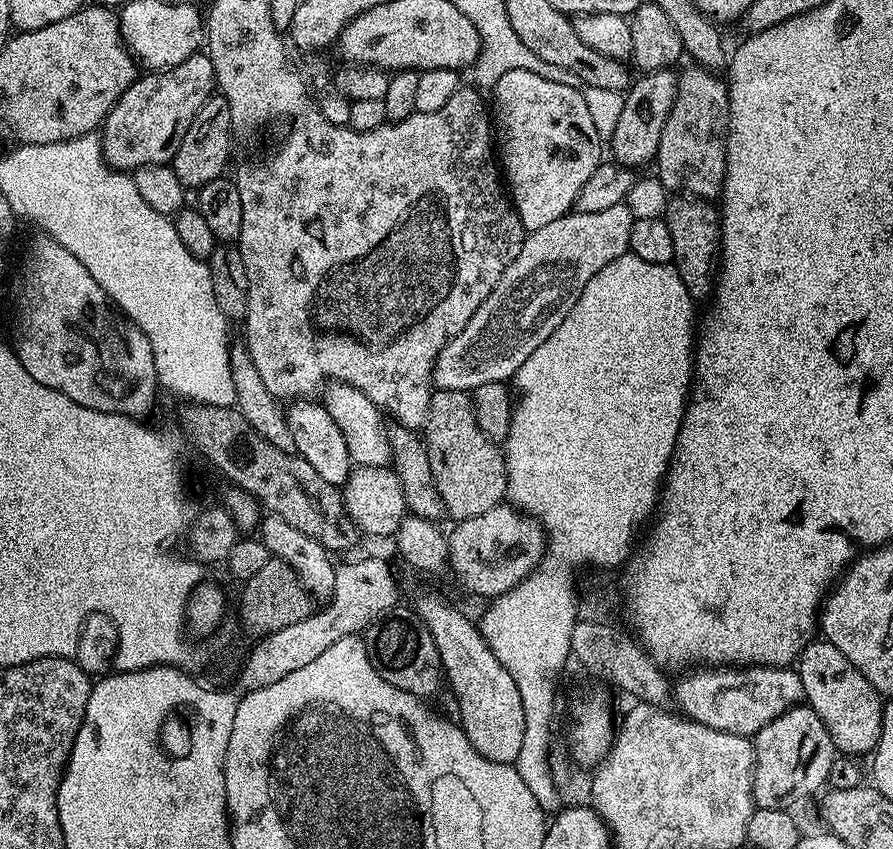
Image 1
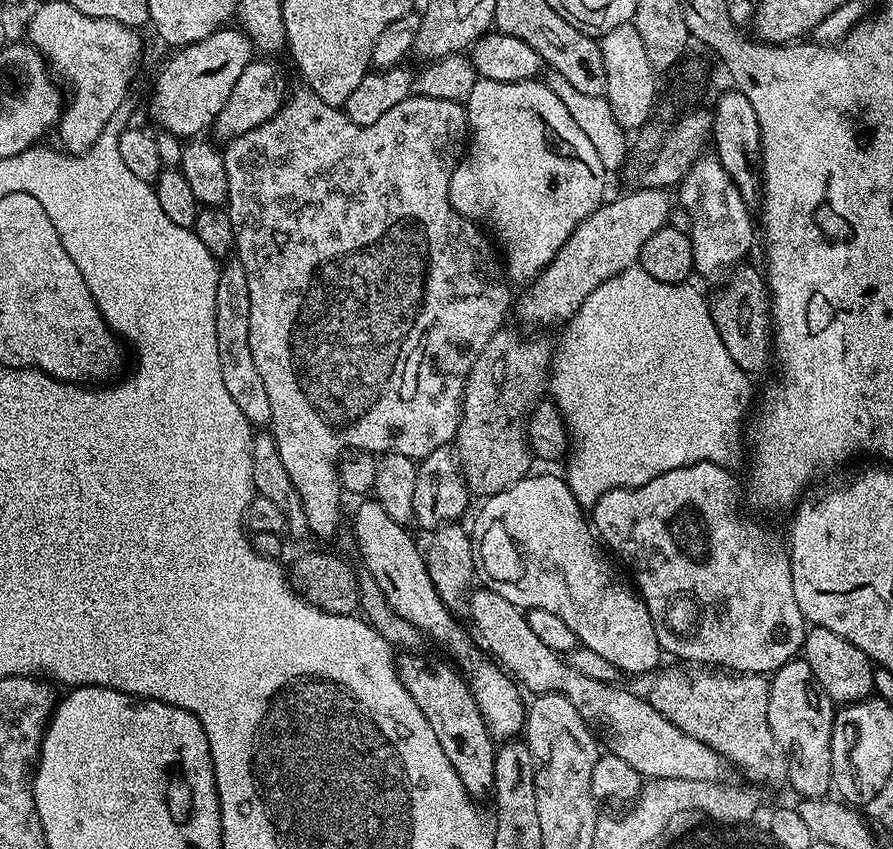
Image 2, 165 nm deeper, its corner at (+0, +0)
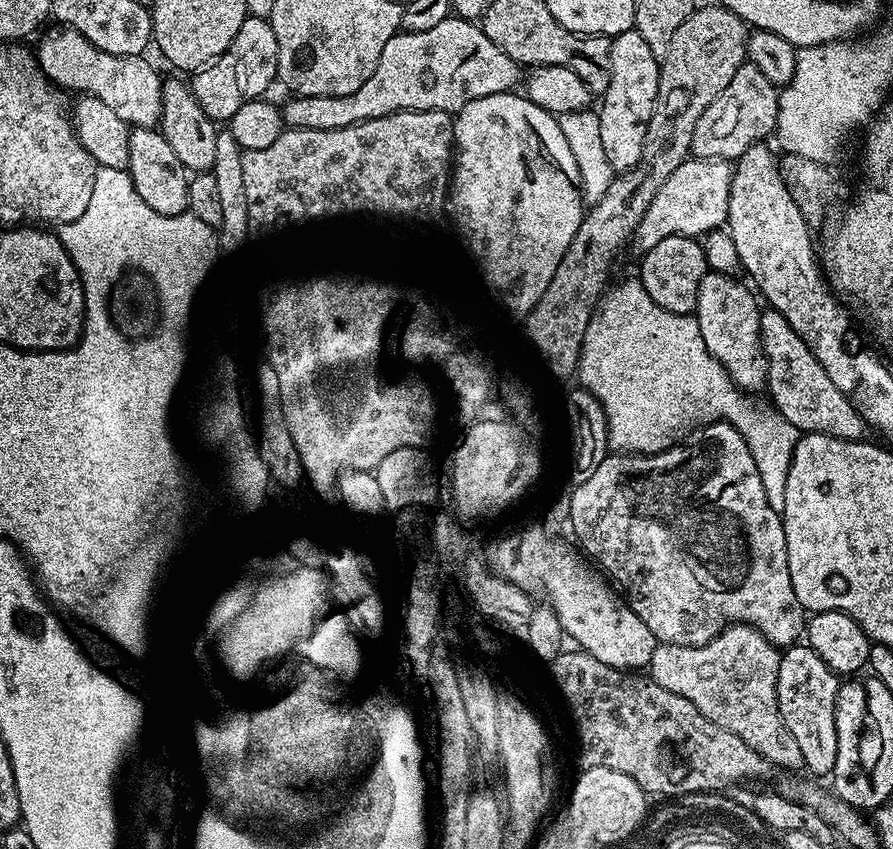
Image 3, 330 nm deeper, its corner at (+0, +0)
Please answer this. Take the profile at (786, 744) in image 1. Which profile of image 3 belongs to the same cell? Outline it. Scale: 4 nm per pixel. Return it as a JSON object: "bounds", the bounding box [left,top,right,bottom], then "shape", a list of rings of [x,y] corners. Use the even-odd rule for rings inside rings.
{"bounds":[778,642,841,777],"shape":[[[797,642],[783,649],[778,668],[778,710],[782,714],[782,722],[786,722],[786,730],[794,734],[794,739],[798,741],[798,746],[802,749],[804,768],[812,771],[813,777],[827,777],[838,758],[836,699],[841,683],[841,677],[832,672],[830,666],[826,666],[826,662],[822,662],[822,658],[818,658],[816,651],[808,647],[807,643]]]}

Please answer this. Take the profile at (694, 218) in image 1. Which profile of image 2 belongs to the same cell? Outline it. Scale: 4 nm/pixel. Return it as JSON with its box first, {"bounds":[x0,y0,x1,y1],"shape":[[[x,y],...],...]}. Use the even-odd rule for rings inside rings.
{"bounds":[708,262,773,374],"shape":[[[748,262],[741,263],[735,269],[734,277],[729,279],[725,288],[717,290],[708,300],[710,318],[714,318],[714,326],[718,326],[718,334],[722,343],[730,353],[730,358],[738,362],[743,372],[755,374],[768,364],[768,356],[773,355],[772,343],[772,298],[768,295],[768,282],[763,271],[751,268]]]}

